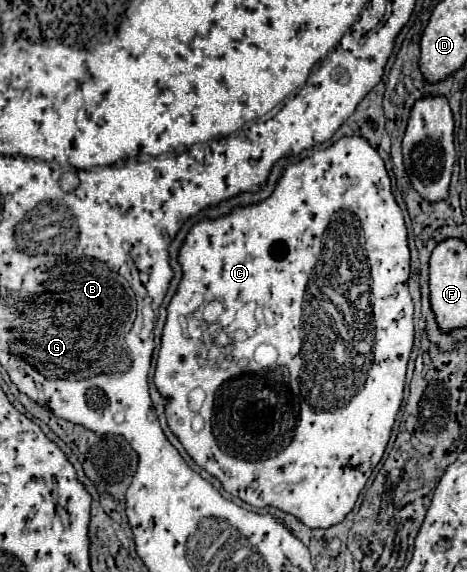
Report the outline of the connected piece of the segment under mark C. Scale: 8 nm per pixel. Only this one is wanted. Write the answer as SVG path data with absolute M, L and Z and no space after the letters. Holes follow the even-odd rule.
M363 137L339 139L331 147L313 153L311 157L303 159L301 163L285 167L281 181L277 183L273 195L267 201L249 205L249 207L237 207L231 215L217 219L217 221L211 221L211 219L199 221L189 231L189 235L179 251L179 263L183 267L183 279L181 279L181 285L167 309L167 323L163 329L161 351L159 351L157 369L155 369L155 385L161 391L161 395L167 399L165 413L167 413L167 423L169 423L171 431L179 437L181 445L185 447L185 451L193 457L193 461L197 465L201 465L205 471L209 471L213 477L217 477L231 495L243 499L245 503L249 503L253 507L277 507L281 511L295 515L299 521L303 521L311 529L315 529L315 527L327 529L331 525L337 525L355 507L355 501L369 479L363 473L351 471L349 465L359 465L363 461L371 461L371 465L375 467L385 453L397 411L401 409L405 371L407 371L407 361L409 361L409 355L413 349L413 301L407 291L407 279L409 279L407 229L405 229L403 213L391 193L391 179L385 171L383 159ZM249 301L255 303L253 317L255 317L257 327L253 331L233 329L231 325L235 321L235 313ZM241 361L245 361L247 365L239 367ZM259 365L265 369L269 369L273 365L287 367L285 375L289 375L289 381L283 375L283 381L281 381L283 391L277 391L275 399L269 399L269 401L245 399L245 403L243 401L229 403L231 395L237 395L243 391L243 383L239 383L241 373L245 373L245 371L255 373L255 371L259 371ZM195 411L199 411L201 417L193 420Z

